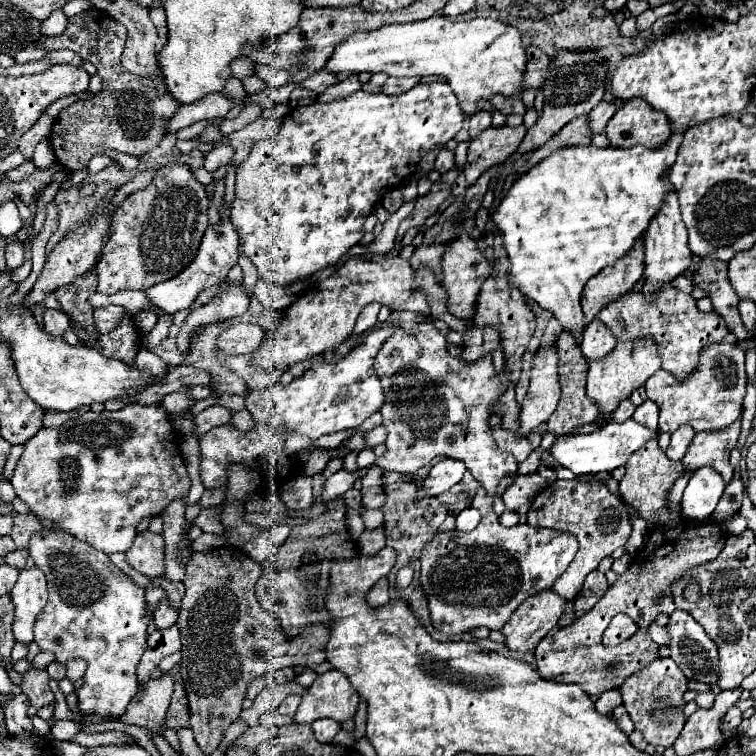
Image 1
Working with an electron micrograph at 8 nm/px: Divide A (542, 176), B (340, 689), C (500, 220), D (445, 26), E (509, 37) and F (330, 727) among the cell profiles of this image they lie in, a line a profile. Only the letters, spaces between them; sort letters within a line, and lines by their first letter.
A C
B
D E
F

